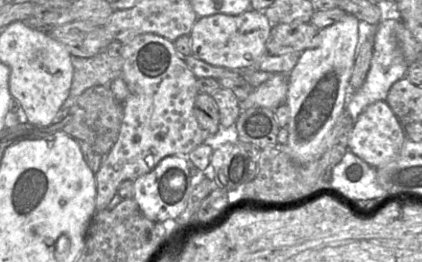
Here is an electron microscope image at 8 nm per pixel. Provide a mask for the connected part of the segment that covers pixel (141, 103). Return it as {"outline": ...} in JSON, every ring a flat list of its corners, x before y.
{"outline":[[153,33,140,34,124,45,121,75,127,84,129,94,124,102,124,114,118,139,110,152,104,156,95,175,96,211,108,207,123,181,135,181,138,177,152,171,167,156,187,157,191,151,206,141,206,134,194,114,195,99,199,94,198,78,188,68,184,58,176,51,174,42]]}

